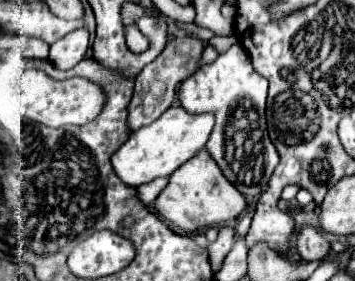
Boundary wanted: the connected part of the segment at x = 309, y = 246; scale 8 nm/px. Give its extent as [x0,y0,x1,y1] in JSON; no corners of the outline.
[294,224,330,262]

